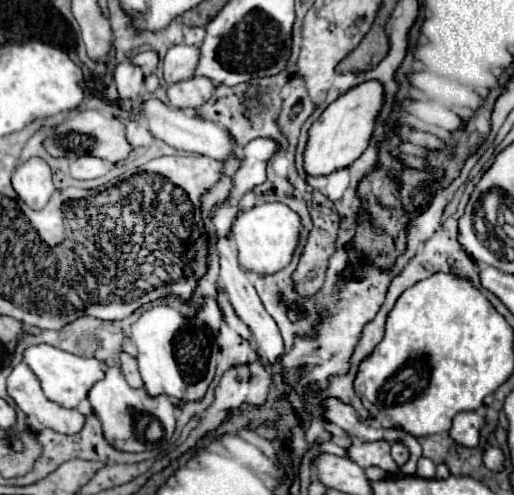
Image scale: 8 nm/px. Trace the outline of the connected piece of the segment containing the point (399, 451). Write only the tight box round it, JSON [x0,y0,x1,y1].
[391,442,409,466]

